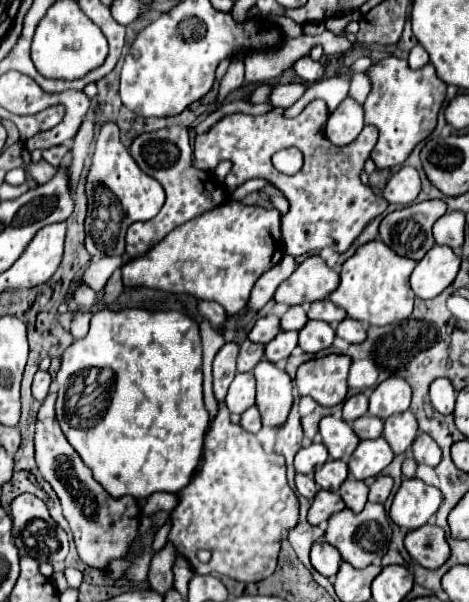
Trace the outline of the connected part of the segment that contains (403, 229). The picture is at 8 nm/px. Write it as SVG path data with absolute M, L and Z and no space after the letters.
M439 199L403 207L381 221L379 237L399 255L419 261L435 245L431 229L445 211L447 205Z

